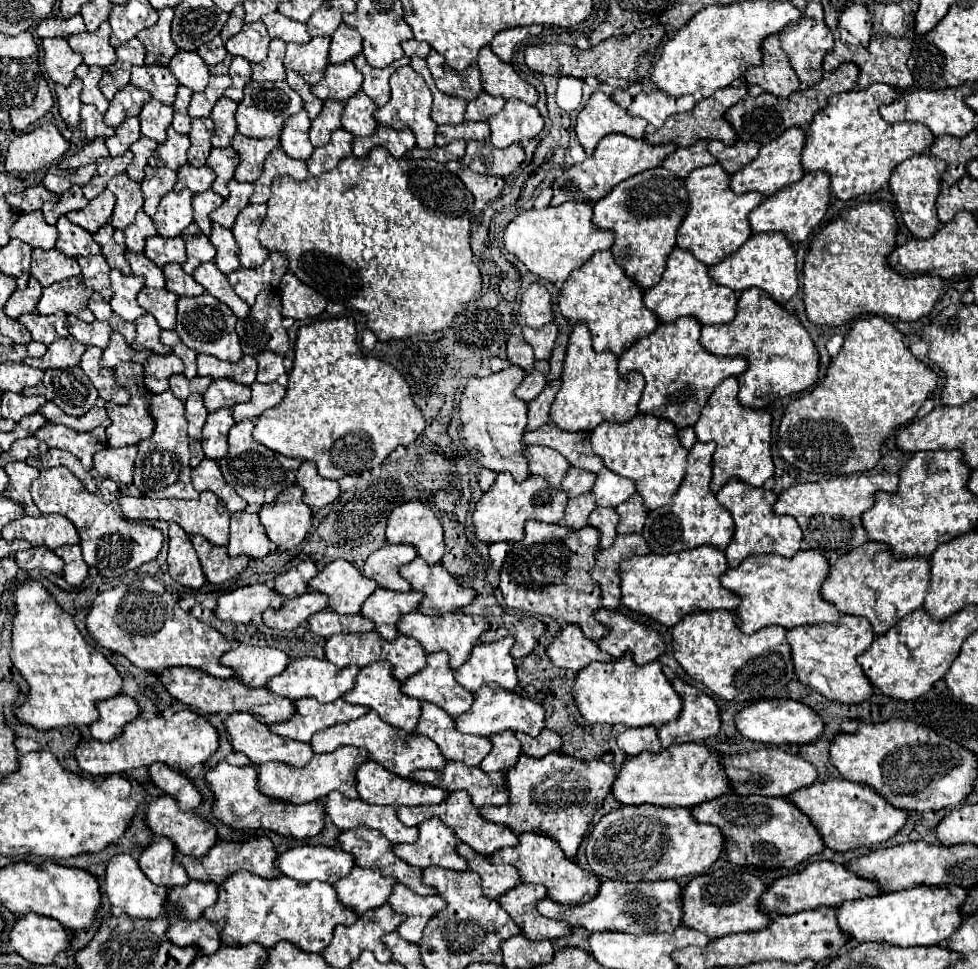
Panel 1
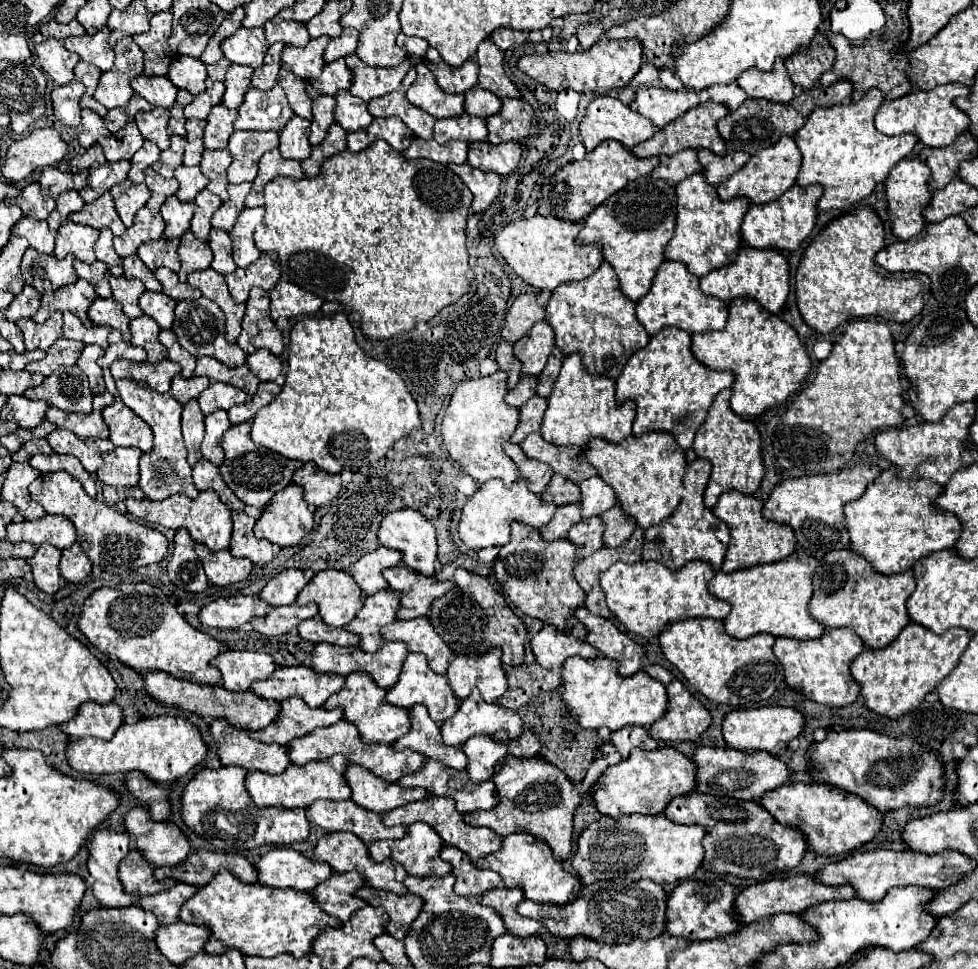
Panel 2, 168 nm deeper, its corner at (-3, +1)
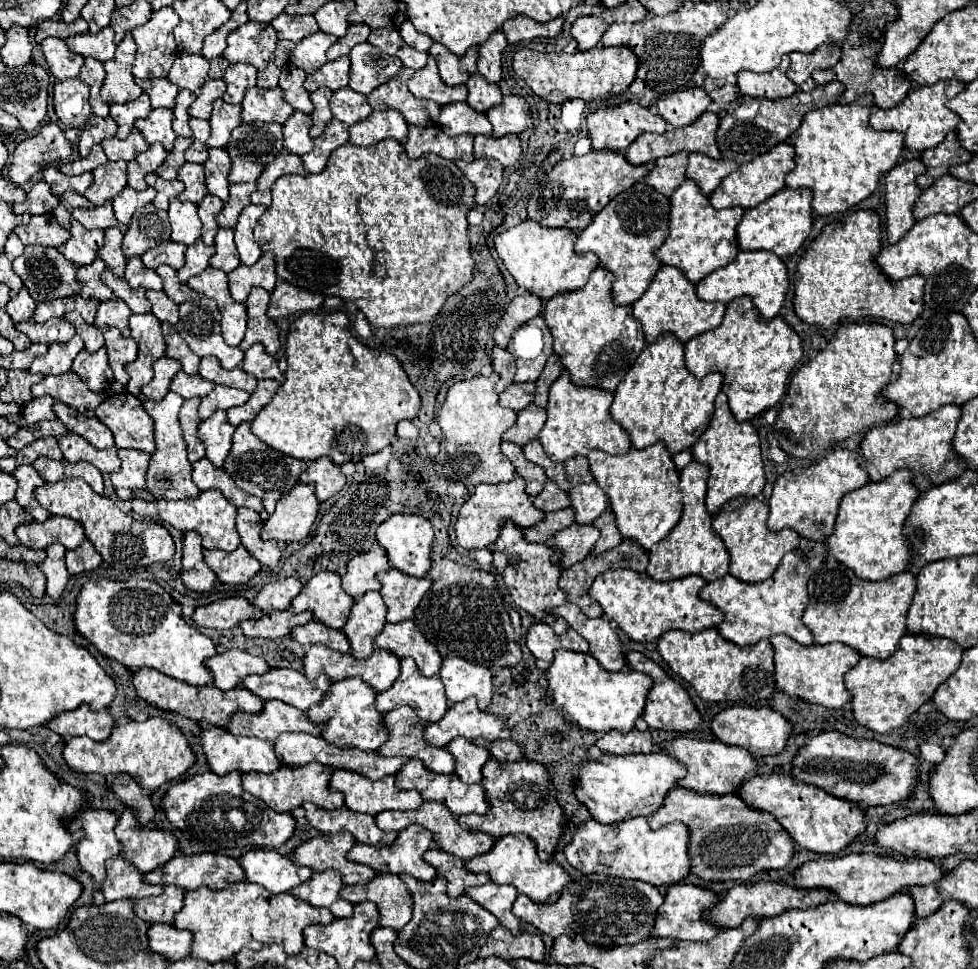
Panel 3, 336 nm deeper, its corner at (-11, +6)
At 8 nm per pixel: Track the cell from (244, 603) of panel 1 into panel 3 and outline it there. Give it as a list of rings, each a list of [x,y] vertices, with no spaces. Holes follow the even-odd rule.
[[[232,596],[232,598],[222,598],[222,600],[196,608],[196,612],[192,614],[192,620],[198,626],[230,630],[238,626],[242,620],[250,620],[250,618],[254,620],[262,616],[264,612],[260,608],[254,608],[254,604],[250,604],[246,598]]]

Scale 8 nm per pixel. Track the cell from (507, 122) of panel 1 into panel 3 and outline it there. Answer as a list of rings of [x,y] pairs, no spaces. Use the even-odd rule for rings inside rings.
[[[508,94],[500,106],[494,106],[486,112],[490,124],[494,126],[494,136],[502,138],[506,134],[520,134],[532,128],[532,110],[522,96]]]

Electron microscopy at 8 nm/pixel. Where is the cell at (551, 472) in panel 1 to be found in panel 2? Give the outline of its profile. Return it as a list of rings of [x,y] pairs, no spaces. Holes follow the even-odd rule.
[[[506,441],[506,445],[502,445],[502,449],[504,449],[504,453],[516,463],[520,475],[528,481],[528,489],[530,489],[532,493],[540,495],[540,493],[546,489],[546,485],[548,485],[548,481],[550,481],[550,477],[552,477],[554,473],[550,473],[550,469],[546,469],[546,465],[542,465],[542,461],[530,461],[530,459],[522,453],[520,445],[514,445],[514,443]]]

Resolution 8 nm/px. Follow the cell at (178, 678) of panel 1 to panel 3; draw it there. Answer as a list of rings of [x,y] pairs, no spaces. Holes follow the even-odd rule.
[[[138,670],[134,674],[134,686],[138,690],[138,696],[142,700],[146,700],[148,704],[162,708],[162,710],[178,712],[196,722],[208,722],[214,726],[226,726],[226,720],[230,720],[230,716],[234,712],[246,712],[246,714],[262,712],[262,700],[258,696],[254,696],[252,692],[248,692],[248,688],[242,688],[242,686],[238,686],[230,692],[222,692],[220,688],[214,688],[214,684],[190,686],[186,682],[172,680],[170,676],[164,676],[158,670]]]

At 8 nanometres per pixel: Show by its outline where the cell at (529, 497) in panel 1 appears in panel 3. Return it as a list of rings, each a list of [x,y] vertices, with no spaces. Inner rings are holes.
[[[516,476],[512,482],[506,482],[506,484],[478,484],[470,494],[470,498],[464,502],[464,506],[460,508],[460,516],[456,522],[456,538],[458,538],[458,544],[466,550],[486,548],[494,544],[498,536],[498,528],[502,528],[506,520],[512,520],[520,528],[530,528],[538,524],[542,516],[546,514],[540,508],[538,510],[534,508],[532,496],[526,496],[526,486],[520,476]]]

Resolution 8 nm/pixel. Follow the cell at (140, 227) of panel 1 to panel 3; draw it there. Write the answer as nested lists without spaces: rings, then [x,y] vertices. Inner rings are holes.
[[[146,204],[138,208],[132,216],[128,232],[124,234],[122,250],[124,256],[142,256],[154,244],[162,244],[170,240],[170,224],[166,210],[154,208],[154,204]]]

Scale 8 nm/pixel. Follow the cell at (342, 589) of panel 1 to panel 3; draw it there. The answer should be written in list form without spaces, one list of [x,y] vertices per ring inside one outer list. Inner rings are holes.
[[[318,572],[292,600],[294,612],[312,610],[314,618],[330,628],[344,628],[354,598],[342,590],[342,578],[334,572]]]

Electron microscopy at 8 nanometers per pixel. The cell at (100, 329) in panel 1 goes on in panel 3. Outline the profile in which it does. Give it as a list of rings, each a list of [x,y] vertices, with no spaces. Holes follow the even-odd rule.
[[[68,312],[66,318],[76,326],[76,334],[84,340],[84,348],[88,352],[96,352],[98,348],[104,346],[104,330],[98,326],[90,326],[82,320],[82,316],[78,316],[78,312]]]

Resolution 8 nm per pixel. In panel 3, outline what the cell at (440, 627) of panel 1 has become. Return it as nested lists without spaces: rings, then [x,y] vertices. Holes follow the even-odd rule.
[[[404,620],[398,624],[386,624],[384,630],[374,638],[376,648],[392,650],[400,658],[412,656],[424,676],[434,676],[442,668],[442,654],[426,636],[422,636],[422,630],[414,620]]]

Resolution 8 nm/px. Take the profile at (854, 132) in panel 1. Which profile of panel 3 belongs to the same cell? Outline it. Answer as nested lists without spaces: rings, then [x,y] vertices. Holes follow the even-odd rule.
[[[862,94],[852,104],[830,104],[812,110],[790,136],[796,148],[796,168],[786,176],[786,186],[812,188],[812,208],[820,216],[844,212],[868,198],[876,190],[880,178],[898,164],[904,152],[902,132],[878,132],[870,128],[868,116],[872,106],[874,96]]]

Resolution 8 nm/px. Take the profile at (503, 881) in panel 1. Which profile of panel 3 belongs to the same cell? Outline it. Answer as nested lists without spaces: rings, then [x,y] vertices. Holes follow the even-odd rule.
[[[440,848],[428,850],[424,854],[424,860],[430,862],[438,870],[438,876],[444,876],[448,880],[448,894],[452,898],[458,898],[470,886],[480,886],[482,882],[490,880],[488,876],[466,872],[462,858],[454,858],[450,856],[450,852],[442,852]]]

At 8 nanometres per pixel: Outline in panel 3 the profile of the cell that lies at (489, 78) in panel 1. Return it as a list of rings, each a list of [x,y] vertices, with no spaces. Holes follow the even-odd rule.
[[[496,30],[490,34],[490,38],[480,46],[480,58],[478,58],[478,72],[488,80],[498,84],[502,80],[502,52],[508,46],[506,36]]]

